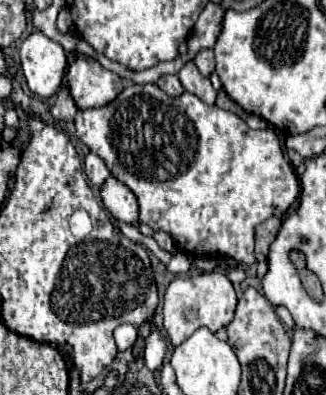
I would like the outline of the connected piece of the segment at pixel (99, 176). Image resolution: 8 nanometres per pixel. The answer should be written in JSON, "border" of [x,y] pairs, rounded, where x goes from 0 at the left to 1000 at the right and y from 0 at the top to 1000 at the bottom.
{"border":[[[288,385],[264,390],[264,400],[258,400],[258,435],[270,441],[270,451],[276,451],[282,466],[301,466],[301,476],[307,476],[307,471],[319,466],[319,456],[337,446],[319,405],[313,405],[301,390],[288,390]]]}

